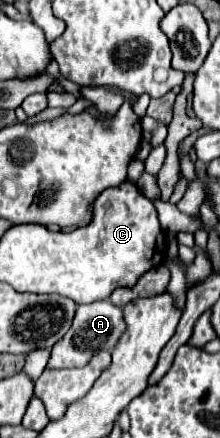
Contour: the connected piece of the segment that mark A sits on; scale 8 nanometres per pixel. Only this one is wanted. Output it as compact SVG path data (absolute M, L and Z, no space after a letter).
M101 300L93 302L87 306L77 306L73 326L69 332L51 348L51 356L47 362L49 370L59 370L59 368L75 368L75 366L85 366L93 354L99 354L101 350L113 350L119 342L119 338L125 332L125 320L123 312L119 306L115 306L111 300Z

